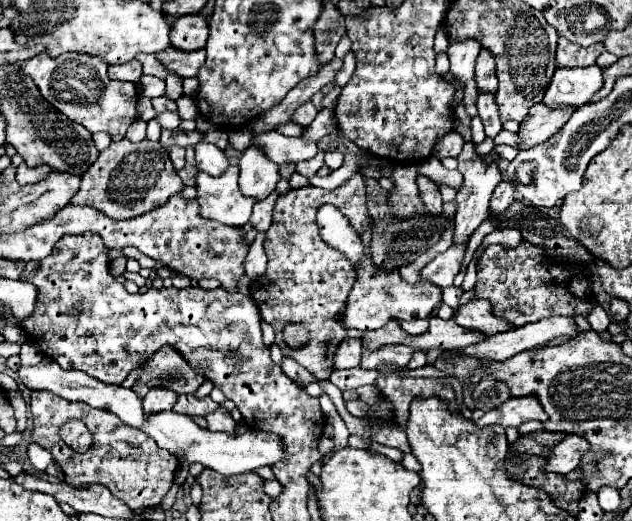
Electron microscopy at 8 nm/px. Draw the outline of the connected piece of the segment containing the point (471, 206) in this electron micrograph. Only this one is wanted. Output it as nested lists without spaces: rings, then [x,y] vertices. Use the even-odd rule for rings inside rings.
[[[465,143],[461,155],[457,157],[459,171],[463,175],[463,187],[457,191],[457,213],[455,213],[455,243],[467,243],[473,231],[487,219],[489,215],[489,199],[493,195],[493,189],[501,181],[501,173],[497,169],[497,163],[485,163],[481,155],[475,153],[473,143]]]

